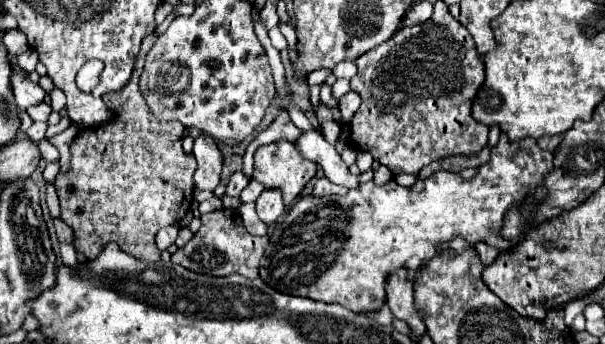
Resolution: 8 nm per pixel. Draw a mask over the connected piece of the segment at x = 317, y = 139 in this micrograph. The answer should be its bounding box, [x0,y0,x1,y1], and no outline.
[296,130,360,188]

